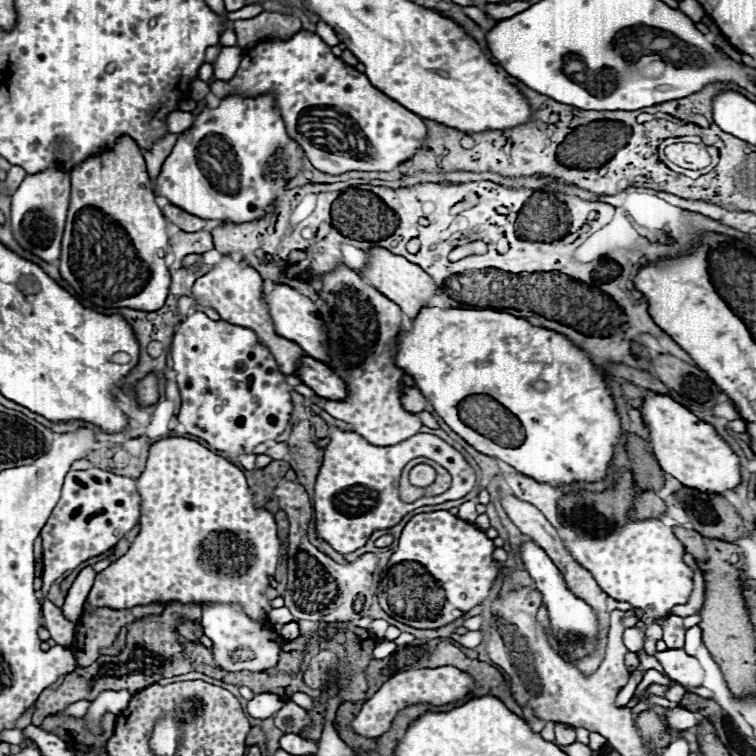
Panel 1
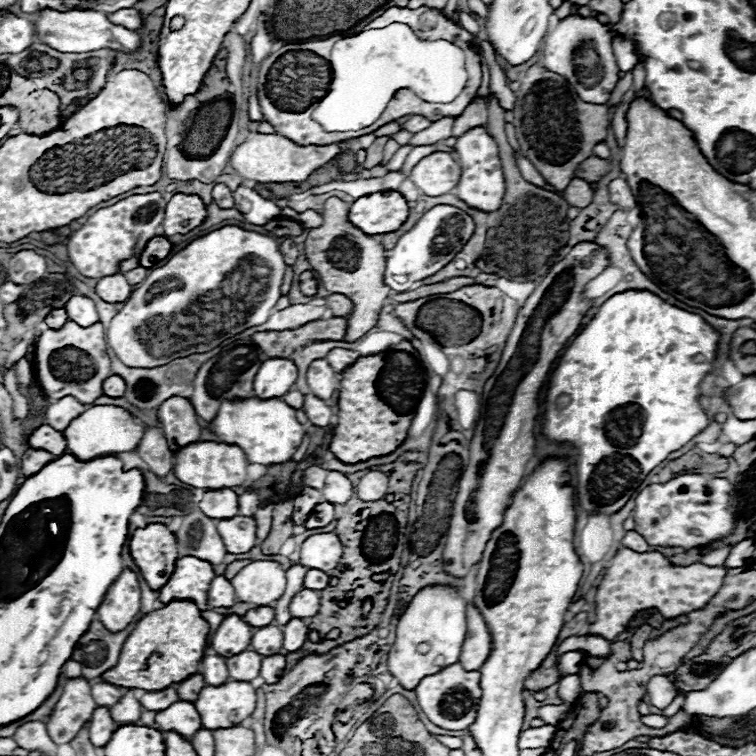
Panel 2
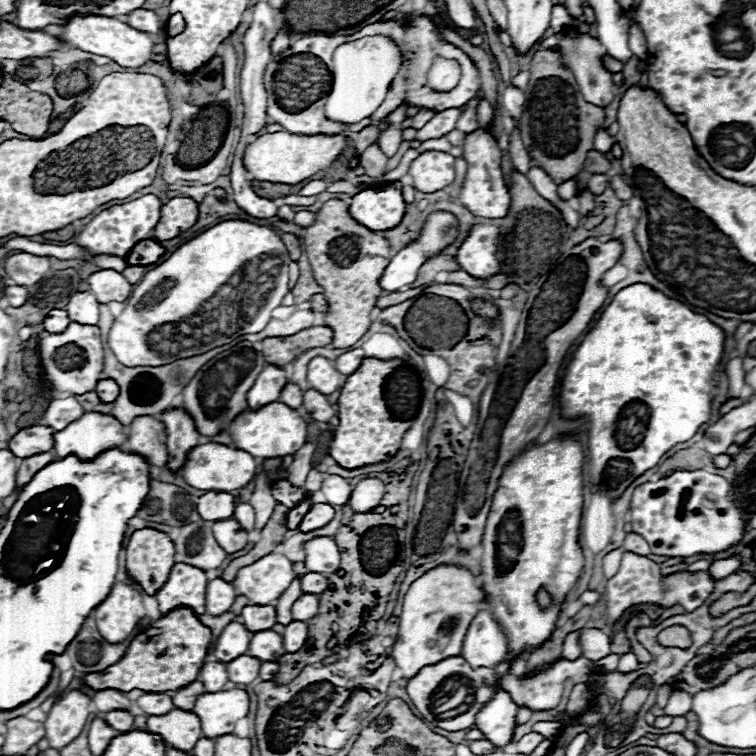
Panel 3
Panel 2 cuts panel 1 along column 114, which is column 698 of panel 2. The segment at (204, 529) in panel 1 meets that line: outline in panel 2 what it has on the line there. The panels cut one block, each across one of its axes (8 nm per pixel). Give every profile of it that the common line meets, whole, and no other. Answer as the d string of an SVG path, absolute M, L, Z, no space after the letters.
M622 548L608 562L596 590L596 620L588 626L586 634L612 640L628 628L636 614L650 608L656 608L666 620L704 608L718 594L726 572L728 568L724 564L706 566L702 562L694 562L690 566L674 566L658 550L634 552L630 548Z

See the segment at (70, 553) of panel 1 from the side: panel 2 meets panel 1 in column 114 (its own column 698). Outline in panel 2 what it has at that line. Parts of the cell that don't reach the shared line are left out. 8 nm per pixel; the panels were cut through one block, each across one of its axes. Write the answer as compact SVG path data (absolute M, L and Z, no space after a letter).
M684 474L668 480L666 484L650 484L636 496L636 508L632 510L632 518L636 522L634 530L642 532L646 542L652 546L682 546L686 550L706 546L728 536L734 528L728 498L728 480L712 478L710 474Z

